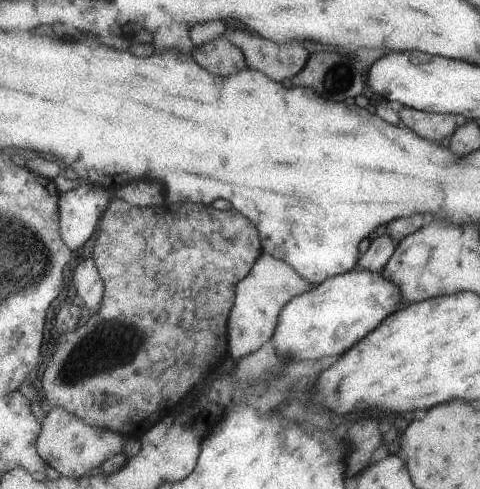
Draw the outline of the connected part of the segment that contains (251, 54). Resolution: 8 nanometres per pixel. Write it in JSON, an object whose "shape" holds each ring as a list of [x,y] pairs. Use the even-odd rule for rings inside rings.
{"shape":[[[249,29],[246,31],[234,31],[230,42],[238,45],[239,49],[243,51],[246,55],[248,66],[253,69],[253,71],[261,71],[261,73],[265,73],[265,75],[268,75],[271,79],[278,82],[287,78],[291,80],[307,65],[310,55],[312,54],[309,53],[307,47],[303,47],[300,42],[278,44]]]}

